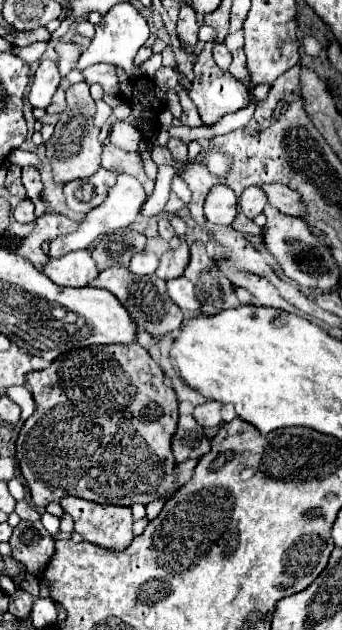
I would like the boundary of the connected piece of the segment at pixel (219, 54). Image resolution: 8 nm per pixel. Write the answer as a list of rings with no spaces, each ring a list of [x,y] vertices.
[[[214,44],[214,60],[222,70],[228,70],[228,66],[232,62],[232,54],[228,52],[226,44]]]

